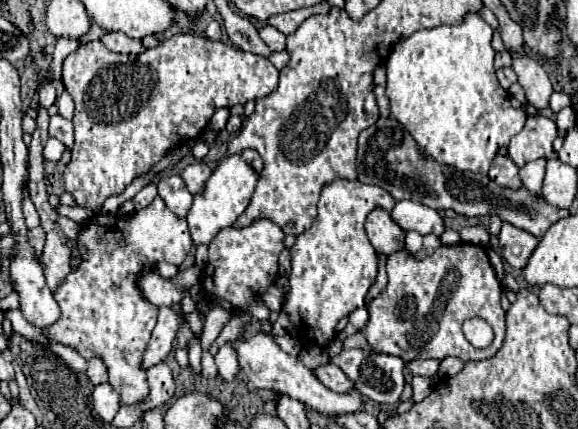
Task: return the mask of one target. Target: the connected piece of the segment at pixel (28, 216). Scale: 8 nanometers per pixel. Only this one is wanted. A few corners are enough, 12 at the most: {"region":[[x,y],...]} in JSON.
{"region":[[24,185],[24,219],[28,227],[40,225],[36,207]]}

